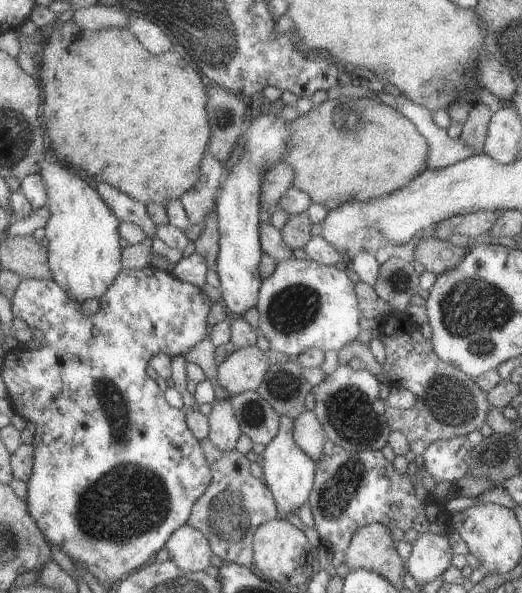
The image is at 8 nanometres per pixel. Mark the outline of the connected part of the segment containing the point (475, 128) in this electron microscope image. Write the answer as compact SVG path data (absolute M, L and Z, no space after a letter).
M473 103L468 110L468 115L462 123L462 133L459 140L468 148L474 150L474 155L483 152L485 137L487 136L487 125L491 118L491 111L486 104Z

